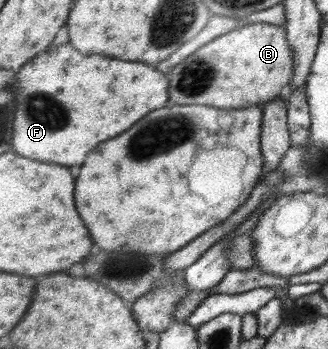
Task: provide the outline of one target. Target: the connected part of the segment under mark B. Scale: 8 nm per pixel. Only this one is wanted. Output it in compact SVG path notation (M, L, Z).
M268 23L248 24L219 36L180 62L172 70L169 96L171 103L178 105L206 105L228 110L266 106L283 93L289 93L294 74L295 53L288 42L287 30Z

